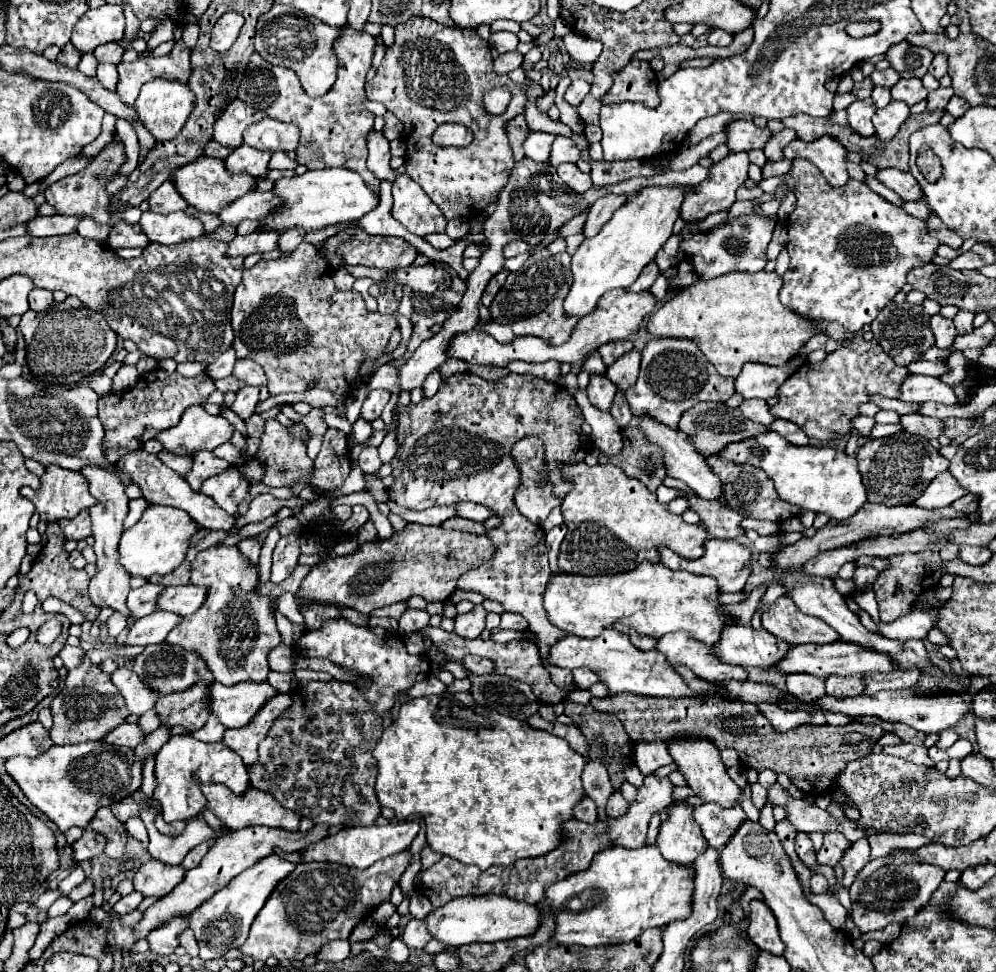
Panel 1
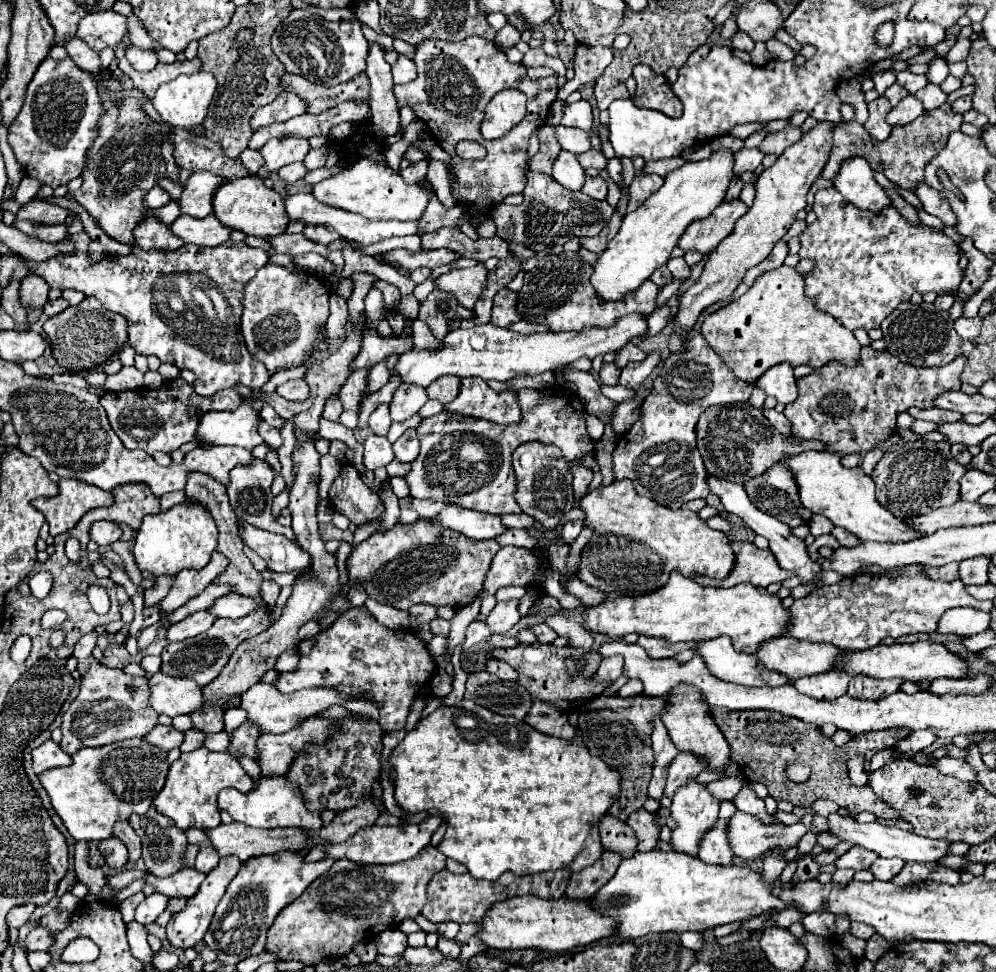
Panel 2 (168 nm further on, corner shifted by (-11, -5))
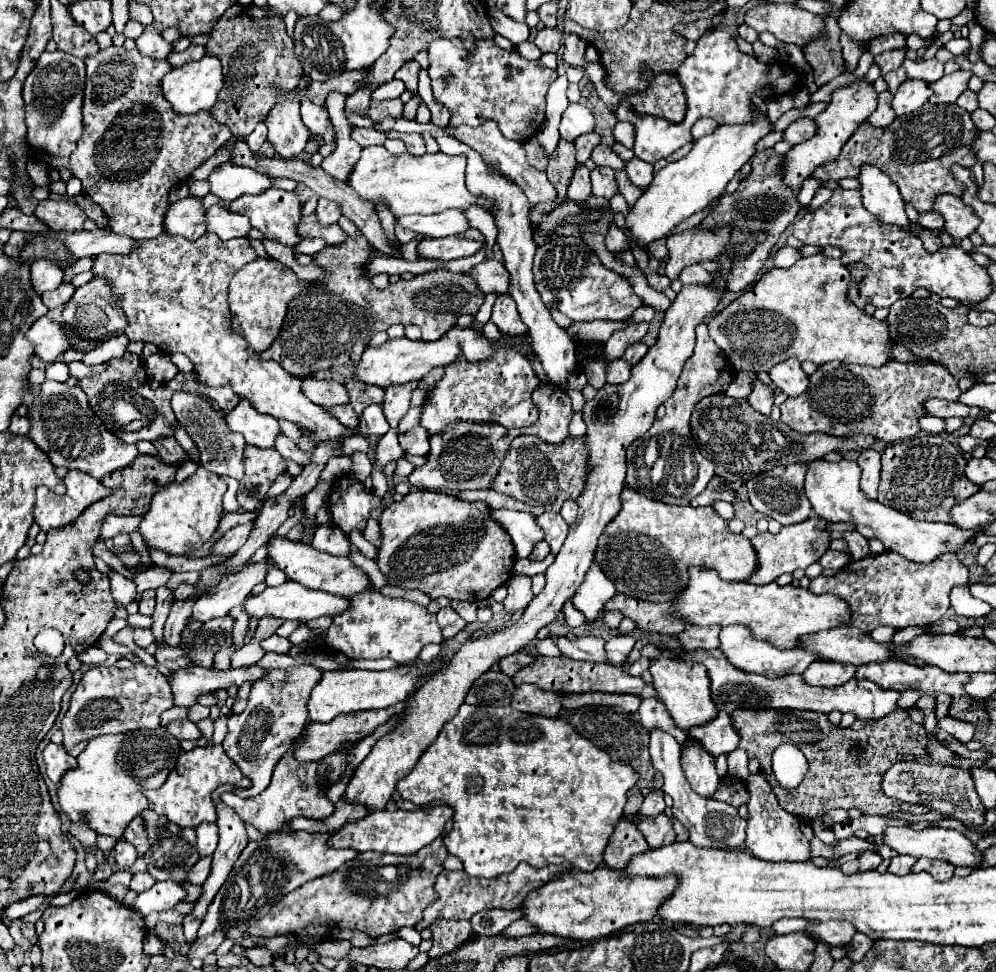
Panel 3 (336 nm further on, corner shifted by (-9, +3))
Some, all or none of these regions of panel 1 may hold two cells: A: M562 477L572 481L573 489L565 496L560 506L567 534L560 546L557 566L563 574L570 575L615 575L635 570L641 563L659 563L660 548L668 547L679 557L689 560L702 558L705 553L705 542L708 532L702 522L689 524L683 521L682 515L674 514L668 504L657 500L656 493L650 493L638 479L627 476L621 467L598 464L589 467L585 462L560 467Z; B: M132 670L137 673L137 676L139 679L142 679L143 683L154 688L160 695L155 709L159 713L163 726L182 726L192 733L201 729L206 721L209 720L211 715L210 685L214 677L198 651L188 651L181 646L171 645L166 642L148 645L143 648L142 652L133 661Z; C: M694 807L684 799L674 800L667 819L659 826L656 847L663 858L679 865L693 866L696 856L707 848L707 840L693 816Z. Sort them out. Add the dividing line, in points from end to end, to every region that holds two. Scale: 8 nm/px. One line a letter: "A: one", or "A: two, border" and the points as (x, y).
A: one
B: two, border (211, 682), (203, 679), (184, 690), (160, 696)
C: one

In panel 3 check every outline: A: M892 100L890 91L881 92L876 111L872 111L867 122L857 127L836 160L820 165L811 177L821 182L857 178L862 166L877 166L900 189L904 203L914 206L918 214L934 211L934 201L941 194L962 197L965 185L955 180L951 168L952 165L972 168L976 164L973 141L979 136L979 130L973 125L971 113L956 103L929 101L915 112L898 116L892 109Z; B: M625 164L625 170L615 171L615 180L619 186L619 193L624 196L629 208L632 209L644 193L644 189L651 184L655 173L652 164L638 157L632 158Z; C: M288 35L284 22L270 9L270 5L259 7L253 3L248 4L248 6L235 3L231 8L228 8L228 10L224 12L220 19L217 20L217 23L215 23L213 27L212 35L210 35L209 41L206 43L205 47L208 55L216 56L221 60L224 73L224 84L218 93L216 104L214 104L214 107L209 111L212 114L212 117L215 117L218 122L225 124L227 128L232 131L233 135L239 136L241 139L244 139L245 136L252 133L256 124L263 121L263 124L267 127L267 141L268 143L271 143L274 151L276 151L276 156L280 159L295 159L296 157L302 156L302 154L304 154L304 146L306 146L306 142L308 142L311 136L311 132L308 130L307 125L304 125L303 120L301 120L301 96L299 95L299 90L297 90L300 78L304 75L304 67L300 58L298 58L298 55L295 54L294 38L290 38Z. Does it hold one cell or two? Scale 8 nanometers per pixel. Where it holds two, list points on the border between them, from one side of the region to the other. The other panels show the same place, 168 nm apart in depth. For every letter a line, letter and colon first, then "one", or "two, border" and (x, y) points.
A: two, border (896, 115), (893, 121), (885, 127), (872, 126), (867, 122)
B: two, border (625, 170), (627, 177), (637, 187), (643, 189)
C: two, border (296, 89), (281, 91), (276, 96), (275, 102), (264, 116), (263, 121)

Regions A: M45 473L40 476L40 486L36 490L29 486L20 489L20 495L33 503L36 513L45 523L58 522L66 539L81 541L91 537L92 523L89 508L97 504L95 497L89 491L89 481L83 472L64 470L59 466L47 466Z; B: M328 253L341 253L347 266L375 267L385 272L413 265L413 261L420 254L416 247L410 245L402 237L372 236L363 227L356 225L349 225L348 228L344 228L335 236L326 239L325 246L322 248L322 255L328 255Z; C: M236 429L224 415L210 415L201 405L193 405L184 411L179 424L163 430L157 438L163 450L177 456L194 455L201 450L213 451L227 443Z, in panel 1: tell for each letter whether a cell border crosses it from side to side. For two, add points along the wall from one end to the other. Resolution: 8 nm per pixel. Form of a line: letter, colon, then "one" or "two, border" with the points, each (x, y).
A: two, border (88, 508), (83, 508), (71, 518), (63, 518), (57, 521)
B: one
C: one

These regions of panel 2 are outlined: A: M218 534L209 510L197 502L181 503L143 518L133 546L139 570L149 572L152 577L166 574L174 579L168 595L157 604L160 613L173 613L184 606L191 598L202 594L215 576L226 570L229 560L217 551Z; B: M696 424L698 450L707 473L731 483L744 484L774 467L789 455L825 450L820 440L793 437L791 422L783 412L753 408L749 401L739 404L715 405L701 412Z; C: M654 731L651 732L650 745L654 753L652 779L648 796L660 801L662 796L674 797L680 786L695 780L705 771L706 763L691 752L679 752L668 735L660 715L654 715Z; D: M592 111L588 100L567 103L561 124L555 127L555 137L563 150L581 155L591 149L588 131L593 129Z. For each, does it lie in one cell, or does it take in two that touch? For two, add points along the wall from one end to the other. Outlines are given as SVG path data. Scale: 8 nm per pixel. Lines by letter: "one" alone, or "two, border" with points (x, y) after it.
A: two, border (216, 551), (202, 567), (198, 569), (182, 569), (173, 577)
B: two, border (763, 411), (765, 418), (776, 430), (785, 436), (792, 437)
C: two, border (679, 752), (670, 761), (667, 769), (663, 795)
D: two, border (561, 124), (579, 127), (587, 133)

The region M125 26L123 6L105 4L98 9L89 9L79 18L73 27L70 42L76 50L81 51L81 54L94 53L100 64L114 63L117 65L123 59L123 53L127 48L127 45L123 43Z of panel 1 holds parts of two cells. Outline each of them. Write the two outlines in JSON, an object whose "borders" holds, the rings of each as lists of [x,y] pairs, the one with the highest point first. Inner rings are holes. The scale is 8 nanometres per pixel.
{"borders":[[[[105,4],[98,9],[89,9],[79,18],[70,42],[81,54],[87,54],[99,45],[123,42],[125,26],[123,6]]],[[[110,42],[103,45],[99,45],[92,53],[95,54],[98,63],[114,63],[115,65],[123,59],[123,53],[127,45],[124,45],[123,42]]]]}

